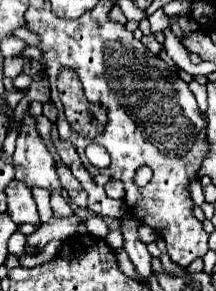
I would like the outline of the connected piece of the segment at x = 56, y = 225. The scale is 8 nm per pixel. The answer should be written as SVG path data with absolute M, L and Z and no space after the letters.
M53 215L51 221L43 223L33 235L27 237L29 245L37 245L37 247L45 247L51 239L69 239L71 235L77 233L77 225L81 223L79 215L71 215L71 217L57 217Z

